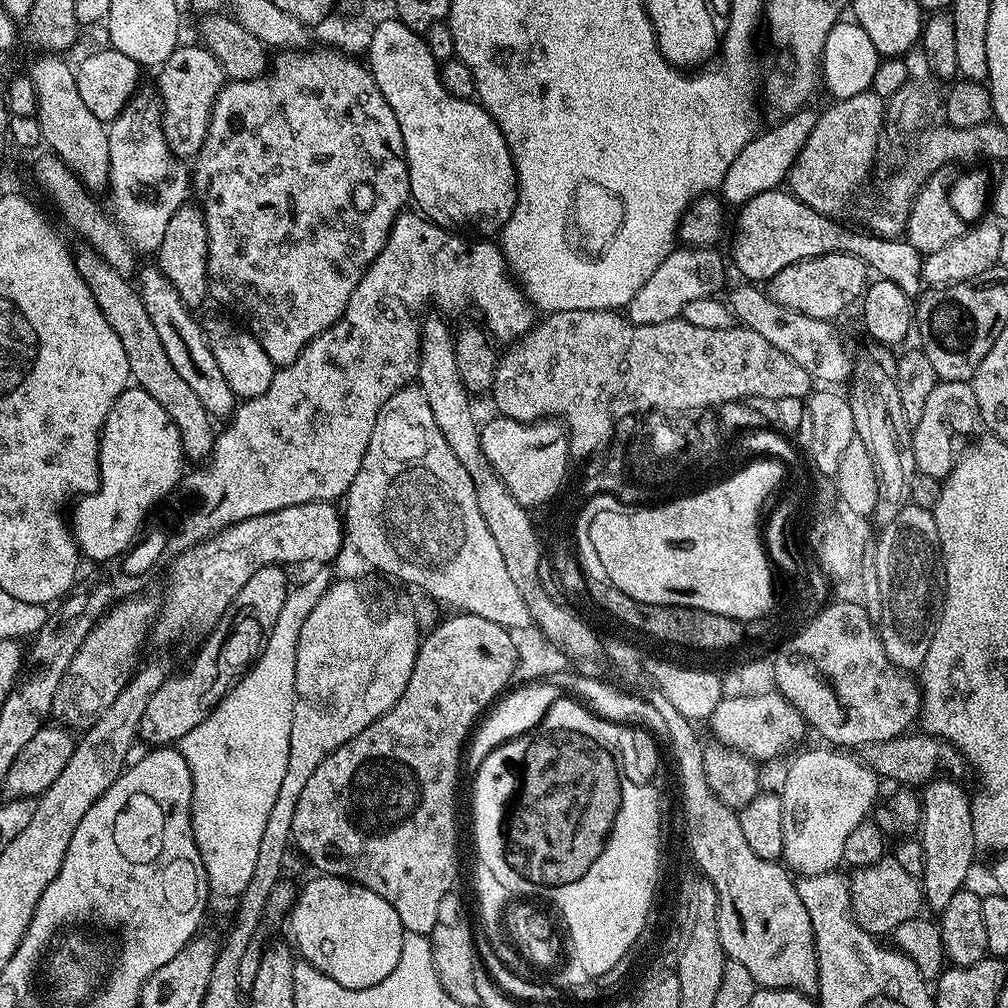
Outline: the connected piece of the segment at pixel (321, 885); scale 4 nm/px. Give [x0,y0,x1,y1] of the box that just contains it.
[290,874,405,990]

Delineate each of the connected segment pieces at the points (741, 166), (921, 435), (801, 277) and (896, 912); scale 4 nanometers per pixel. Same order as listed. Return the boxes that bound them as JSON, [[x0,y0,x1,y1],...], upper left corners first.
[[718,106,820,208],[911,381,979,482],[766,253,870,321],[850,858,922,938]]

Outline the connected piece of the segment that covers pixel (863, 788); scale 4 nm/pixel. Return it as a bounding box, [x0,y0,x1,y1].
[780,746,879,877]

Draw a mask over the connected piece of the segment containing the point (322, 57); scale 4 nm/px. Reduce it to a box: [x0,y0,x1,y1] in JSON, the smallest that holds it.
[190,46,410,366]

